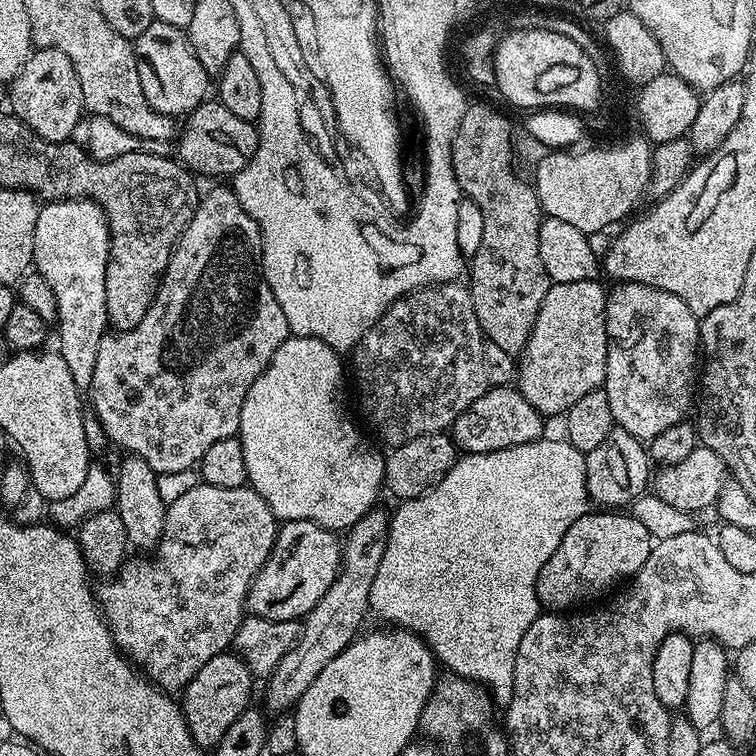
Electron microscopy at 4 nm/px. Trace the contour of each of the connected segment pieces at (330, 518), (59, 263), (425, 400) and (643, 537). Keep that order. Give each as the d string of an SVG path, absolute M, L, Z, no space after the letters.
M289 335L288 340L282 342L282 346L274 354L271 366L260 375L258 382L254 382L254 386L250 386L246 402L242 402L242 418L240 419L238 438L242 442L242 454L246 454L248 484L263 498L266 506L270 506L277 521L309 520L320 524L323 528L347 530L354 526L354 522L358 522L377 507L376 499L379 498L380 492L382 493L384 488L384 456L378 449L372 448L371 442L356 429L356 424L352 421L347 406L344 405L344 368L346 372L346 364L345 361L343 364L340 360L343 360L341 353L318 338Z
M94 200L45 203L34 226L32 263L39 276L50 282L50 290L54 290L54 302L58 302L55 327L60 328L58 351L81 390L92 387L98 346L102 346L110 328L106 310L106 266L111 241L108 218Z
M453 282L451 284L441 284L439 286L429 286L426 288L417 288L416 291L408 293L407 296L403 296L400 300L396 300L390 308L382 314L382 318L378 318L374 322L374 326L368 329L368 333L357 342L355 348L351 349L350 357L352 356L352 364L350 360L350 368L356 371L356 388L360 391L360 408L364 411L364 416L368 419L368 424L381 436L382 439L388 443L388 446L395 446L398 444L405 444L410 442L410 438L418 438L419 436L425 436L431 432L443 432L445 430L451 429L452 423L458 418L458 414L462 414L462 410L466 410L470 406L470 402L478 402L478 398L482 398L482 394L487 392L490 387L490 381L488 379L488 363L484 360L484 346L486 343L486 337L483 332L480 330L480 323L478 318L474 314L474 302L472 301L472 293L467 287L463 288L463 283Z
M589 510L585 516L578 518L578 522L574 522L574 526L570 526L570 530L566 530L562 542L558 542L558 550L550 554L546 566L542 566L538 574L536 593L540 599L541 609L572 610L580 606L575 604L580 604L583 600L592 600L595 596L602 595L607 588L615 589L617 587L615 584L619 580L624 582L636 575L646 562L646 558L650 558L653 543L654 537L650 530L646 530L646 526L638 522L638 518L620 510Z

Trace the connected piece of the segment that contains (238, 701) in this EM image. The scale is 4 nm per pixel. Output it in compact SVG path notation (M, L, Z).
M235 651L220 652L194 678L182 689L182 707L186 726L194 738L194 742L205 750L215 749L218 742L222 742L222 734L230 730L234 718L242 714L249 707L252 696L252 683L254 677L243 660L236 655Z

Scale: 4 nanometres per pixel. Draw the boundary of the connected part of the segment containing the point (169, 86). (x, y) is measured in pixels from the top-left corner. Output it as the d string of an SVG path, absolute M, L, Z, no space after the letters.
M153 19L152 24L146 26L146 30L142 30L142 34L136 37L134 47L138 82L142 82L142 94L146 94L146 102L150 102L154 110L173 118L184 118L209 99L210 74L204 69L202 62L194 58L194 50L185 29Z

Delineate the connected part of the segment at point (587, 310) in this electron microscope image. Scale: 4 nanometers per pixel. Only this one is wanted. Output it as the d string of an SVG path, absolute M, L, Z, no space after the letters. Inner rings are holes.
M564 278L553 283L548 289L546 298L538 310L534 330L524 351L518 357L518 367L514 377L515 387L519 388L522 398L534 406L545 418L563 417L578 398L590 394L590 390L604 387L606 378L606 354L608 353L608 335L606 334L606 288L596 278Z

